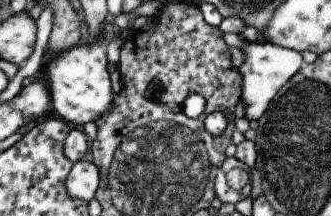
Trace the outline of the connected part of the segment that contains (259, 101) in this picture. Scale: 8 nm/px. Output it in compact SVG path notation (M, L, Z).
M242 36L240 39L243 40L240 50L245 56L244 62L238 68L241 74L241 102L244 105L245 117L258 121L281 88L302 68L304 61L300 51L272 43L249 41Z

